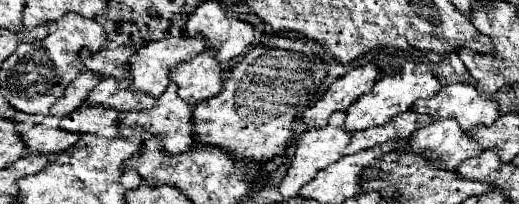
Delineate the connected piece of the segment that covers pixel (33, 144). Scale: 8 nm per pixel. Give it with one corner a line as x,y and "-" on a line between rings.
18,115
16,119
30,153
60,153
76,145
76,141
80,139
80,133
66,131
58,125
51,125
48,121
24,121

